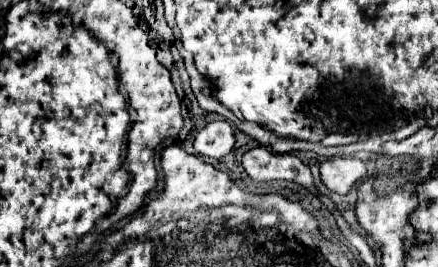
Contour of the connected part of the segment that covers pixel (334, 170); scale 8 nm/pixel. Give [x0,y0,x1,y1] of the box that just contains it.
[321,158,367,194]

